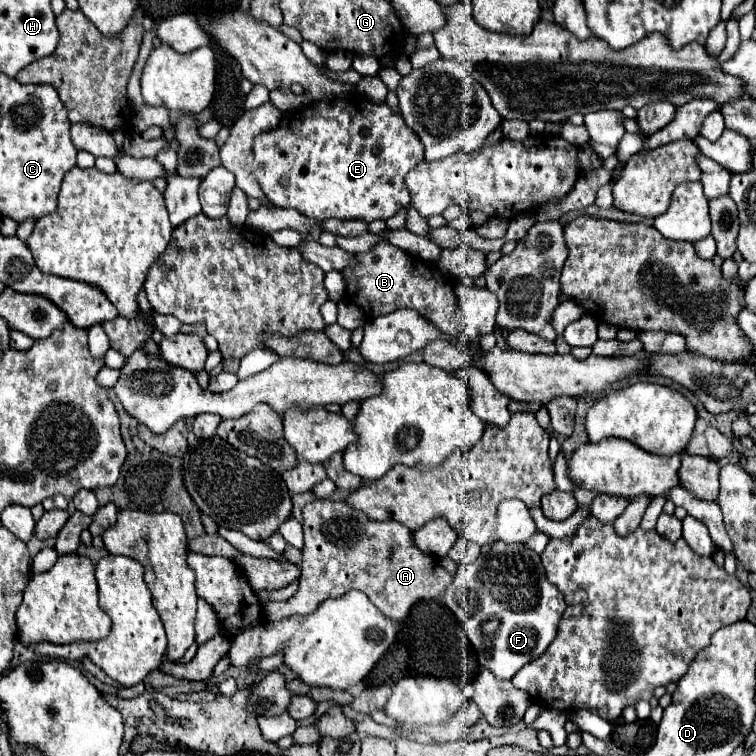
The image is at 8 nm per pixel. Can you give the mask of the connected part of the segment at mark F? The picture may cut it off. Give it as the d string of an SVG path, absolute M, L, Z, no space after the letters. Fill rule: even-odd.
M496 542L484 546L476 562L460 566L446 588L446 606L462 620L480 666L492 670L500 680L510 680L554 640L566 602L564 594L548 582L540 554L526 544Z

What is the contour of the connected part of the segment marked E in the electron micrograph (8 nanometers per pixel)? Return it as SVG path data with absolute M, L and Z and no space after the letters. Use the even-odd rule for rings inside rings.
M344 96L344 98L334 98L334 100L320 100L320 102L308 104L306 108L286 112L286 114L282 114L276 128L258 134L254 138L254 144L252 144L252 174L254 174L256 182L260 184L260 188L264 190L264 194L272 200L272 204L278 206L278 208L294 208L300 214L304 214L306 218L314 218L314 220L328 220L328 218L364 220L364 222L388 220L390 216L398 214L402 208L406 208L410 204L410 192L408 192L408 188L404 184L404 178L422 160L424 160L424 148L422 148L418 136L404 124L402 116L398 112L392 112L386 102L378 104L378 102L372 102L368 98L360 98L360 96Z

